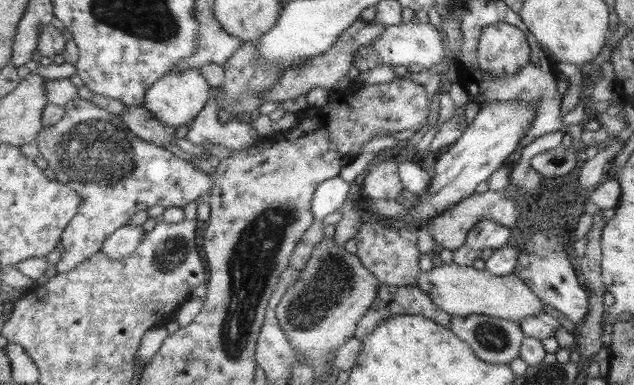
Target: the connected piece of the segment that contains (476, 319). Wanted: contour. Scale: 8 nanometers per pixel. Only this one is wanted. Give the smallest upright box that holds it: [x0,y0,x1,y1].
[452,314,527,365]

